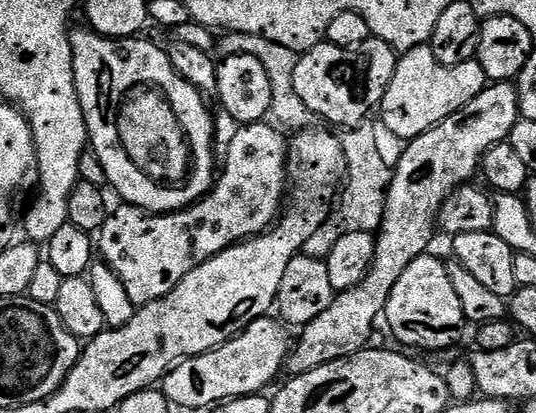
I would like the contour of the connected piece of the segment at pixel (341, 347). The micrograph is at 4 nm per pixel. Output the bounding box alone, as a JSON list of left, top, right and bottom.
[284,82,520,377]

